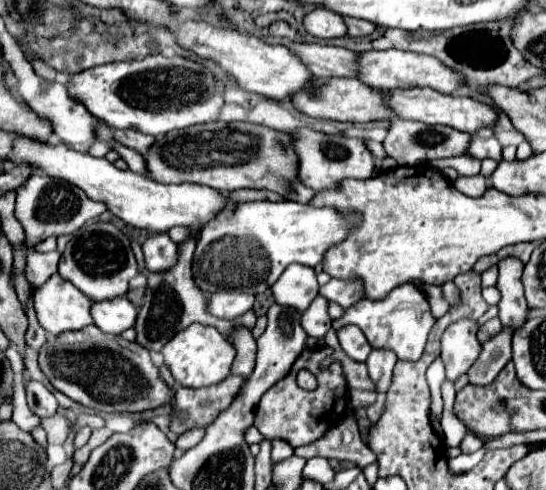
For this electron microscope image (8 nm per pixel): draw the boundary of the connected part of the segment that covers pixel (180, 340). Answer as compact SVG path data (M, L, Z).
M192 323L186 329L178 331L164 347L164 365L170 369L178 385L184 387L208 387L230 375L230 365L234 361L234 347L222 337L216 327Z

